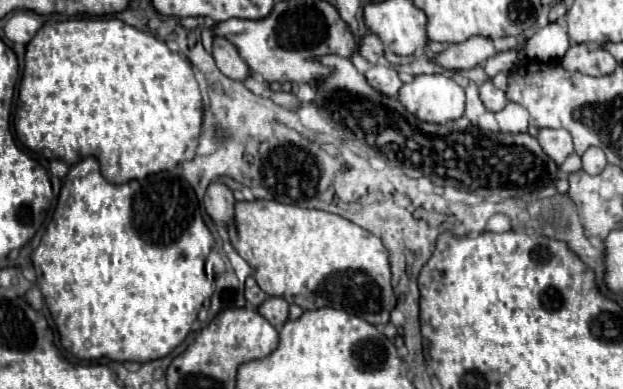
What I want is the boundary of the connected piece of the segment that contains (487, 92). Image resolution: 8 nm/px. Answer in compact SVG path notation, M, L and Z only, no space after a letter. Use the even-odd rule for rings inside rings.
M487 80L487 82L479 88L479 94L481 94L481 100L483 100L485 108L491 110L491 112L499 112L499 110L503 110L505 104L507 104L505 92L499 90L499 88L495 88L491 80Z

